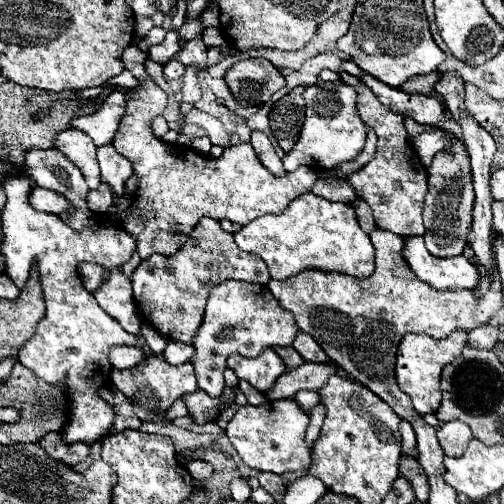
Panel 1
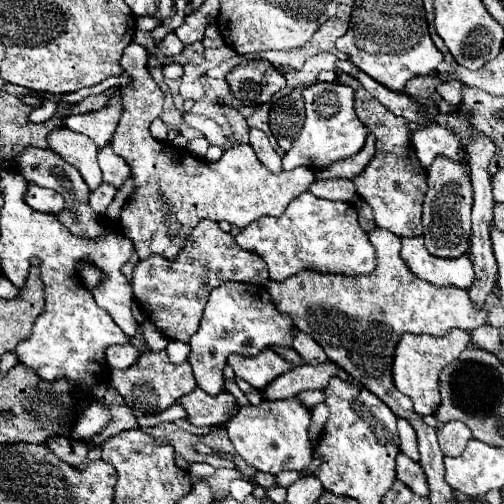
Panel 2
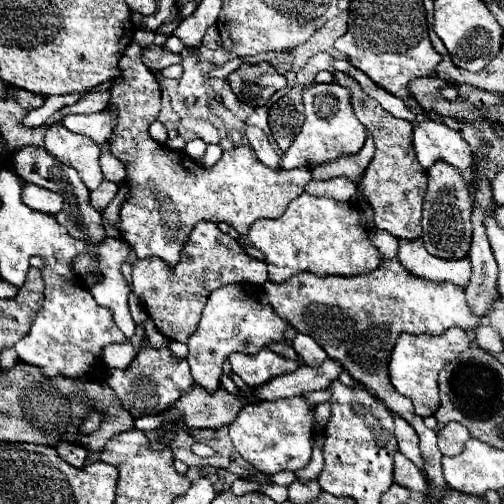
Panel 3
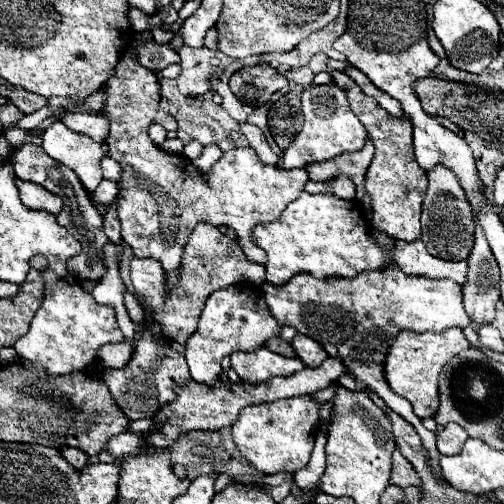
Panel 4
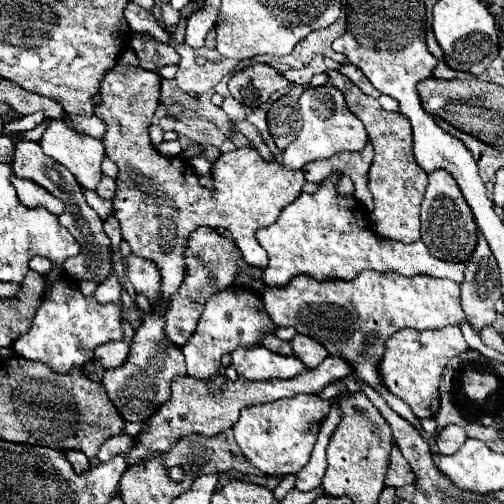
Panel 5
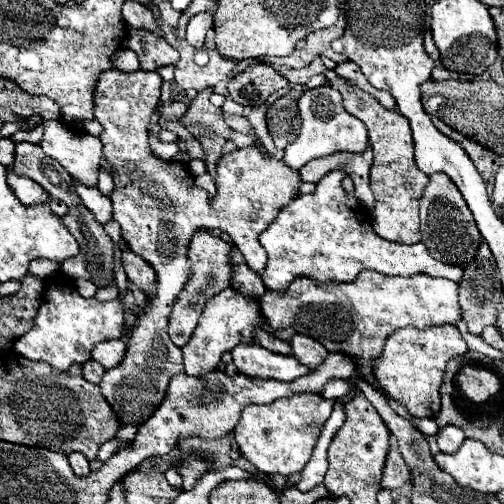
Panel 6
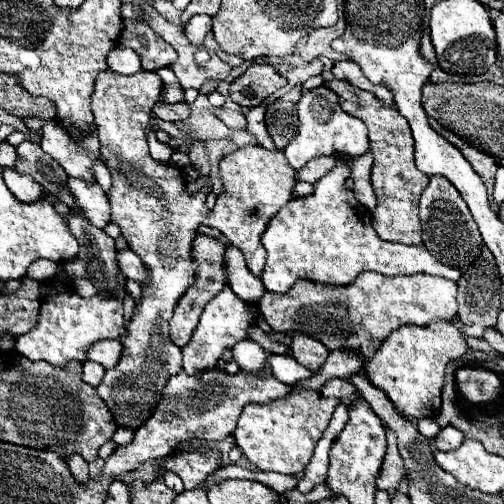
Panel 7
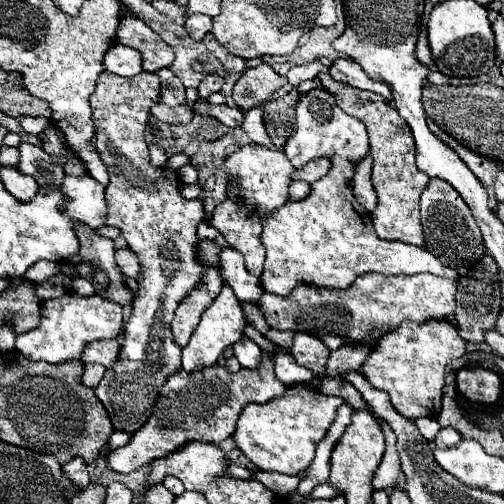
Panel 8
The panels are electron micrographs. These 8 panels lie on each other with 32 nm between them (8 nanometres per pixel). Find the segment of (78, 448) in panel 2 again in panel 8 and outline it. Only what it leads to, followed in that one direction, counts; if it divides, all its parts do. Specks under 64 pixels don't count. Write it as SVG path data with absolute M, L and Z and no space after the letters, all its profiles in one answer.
M72 458L70 462L64 464L64 472L68 472L70 480L76 482L78 488L86 488L86 484L90 482L90 476L88 476L88 466L82 458Z

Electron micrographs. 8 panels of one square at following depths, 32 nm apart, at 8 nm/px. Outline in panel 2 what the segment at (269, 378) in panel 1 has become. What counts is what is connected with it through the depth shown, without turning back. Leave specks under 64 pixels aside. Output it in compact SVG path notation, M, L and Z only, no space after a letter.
M272 348L262 350L254 358L232 354L228 358L228 366L234 370L234 374L238 378L246 380L256 390L264 390L272 380L276 380L280 374L284 374L284 372L288 372L292 368Z

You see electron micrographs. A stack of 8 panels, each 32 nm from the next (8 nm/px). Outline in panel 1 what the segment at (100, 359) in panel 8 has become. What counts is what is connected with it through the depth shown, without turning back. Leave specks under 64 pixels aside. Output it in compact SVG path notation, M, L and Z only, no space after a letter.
M118 346L118 348L112 348L112 352L110 352L112 366L118 370L136 368L138 364L144 362L146 356L148 356L148 352L142 348L136 348L136 346Z

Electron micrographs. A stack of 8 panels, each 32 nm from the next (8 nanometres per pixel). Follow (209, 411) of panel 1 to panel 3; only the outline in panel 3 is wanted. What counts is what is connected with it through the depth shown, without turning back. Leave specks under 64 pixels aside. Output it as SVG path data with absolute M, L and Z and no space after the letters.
M194 384L194 388L182 394L174 406L184 412L184 422L190 428L222 428L236 418L242 408L242 400L224 388L210 394Z

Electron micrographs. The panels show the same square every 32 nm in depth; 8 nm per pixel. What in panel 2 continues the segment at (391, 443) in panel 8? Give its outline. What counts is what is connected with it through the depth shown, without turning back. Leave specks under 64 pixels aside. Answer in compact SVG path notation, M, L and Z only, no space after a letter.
M400 454L396 458L396 478L402 480L404 484L408 484L412 488L414 494L418 494L420 498L428 498L428 482L424 476L424 470L420 468L418 462L410 460L408 456Z

